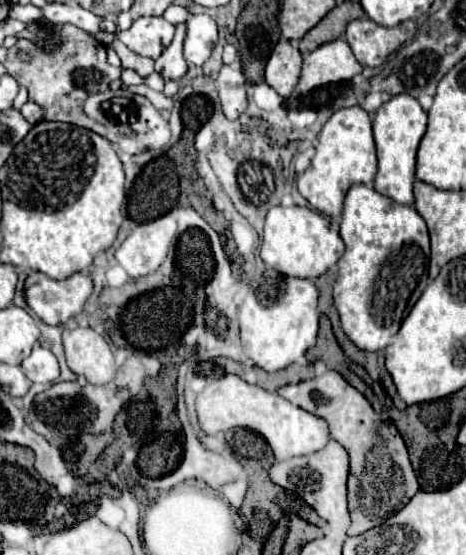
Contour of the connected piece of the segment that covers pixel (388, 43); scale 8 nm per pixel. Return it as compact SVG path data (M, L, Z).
M357 18L349 22L345 30L345 40L349 42L355 58L363 66L379 66L403 42L411 40L415 32L417 32L415 20L405 20L399 26L385 28L369 18Z

